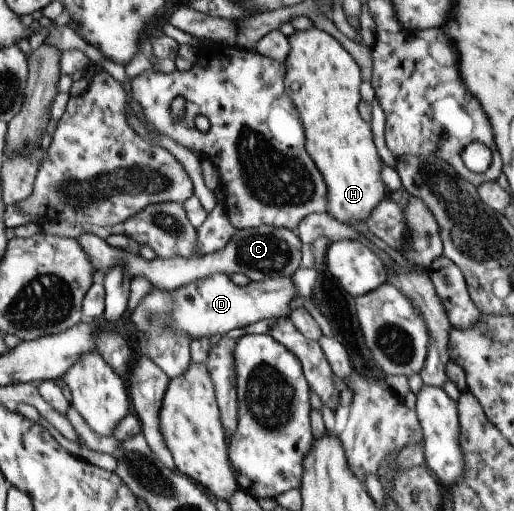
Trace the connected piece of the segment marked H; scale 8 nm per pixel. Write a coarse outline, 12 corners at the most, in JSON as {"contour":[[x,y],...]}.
{"contour":[[315,26],[286,39],[285,94],[326,213],[364,221],[387,188],[359,67]]}

